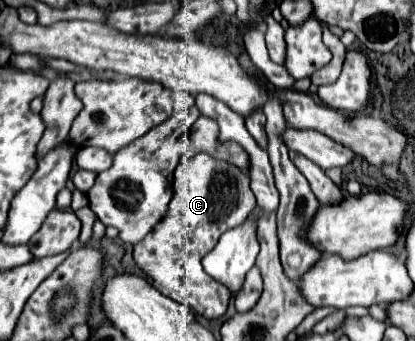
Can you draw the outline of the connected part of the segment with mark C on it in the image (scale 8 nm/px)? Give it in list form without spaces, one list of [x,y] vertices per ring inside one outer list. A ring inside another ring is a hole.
[[[194,154],[190,158],[182,156],[173,179],[173,196],[166,218],[134,246],[134,261],[164,296],[190,306],[204,318],[220,318],[232,294],[222,282],[204,272],[200,260],[216,246],[218,238],[230,230],[230,226],[238,226],[256,206],[250,178],[226,160],[218,160],[210,154]]]

